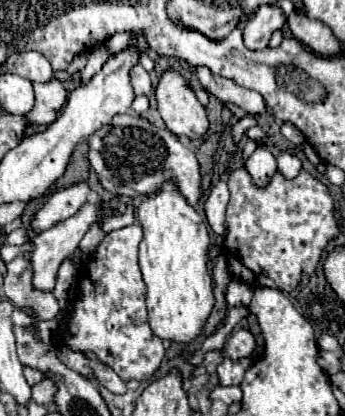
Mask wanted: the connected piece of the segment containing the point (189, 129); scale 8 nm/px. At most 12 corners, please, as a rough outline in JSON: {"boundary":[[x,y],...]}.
{"boundary":[[180,73],[160,77],[156,101],[166,129],[194,141],[208,115]]}

